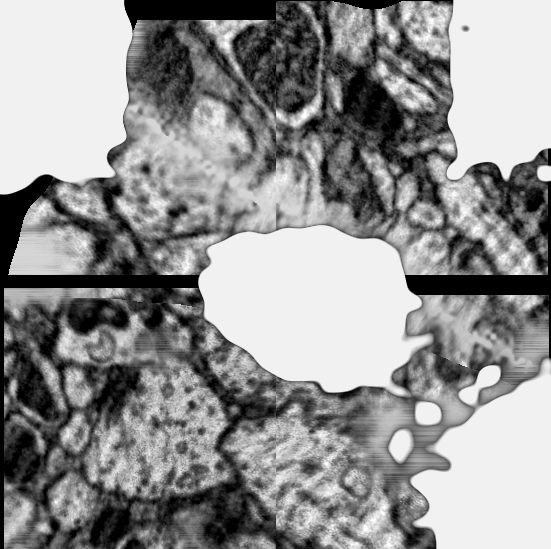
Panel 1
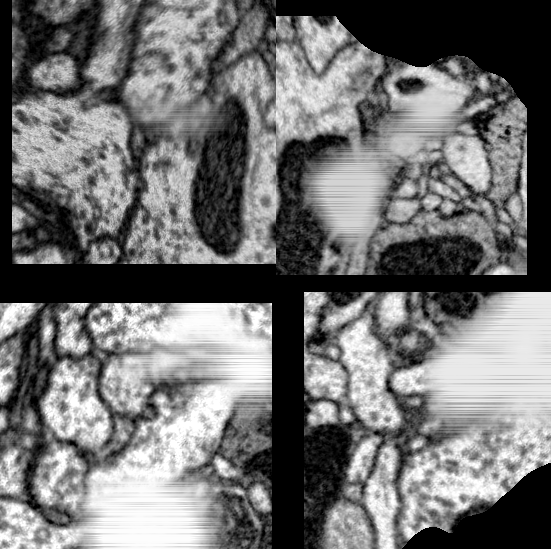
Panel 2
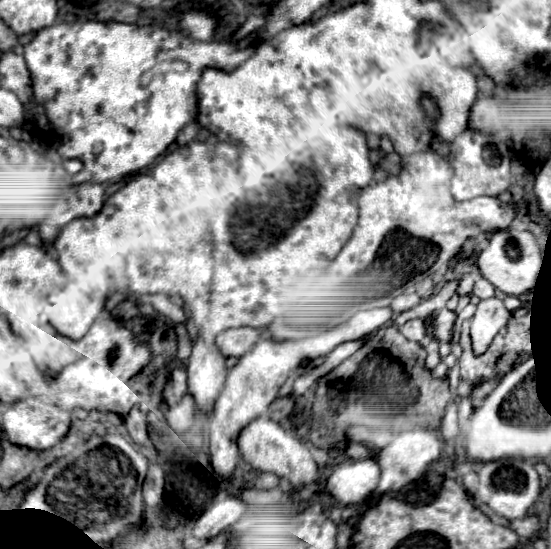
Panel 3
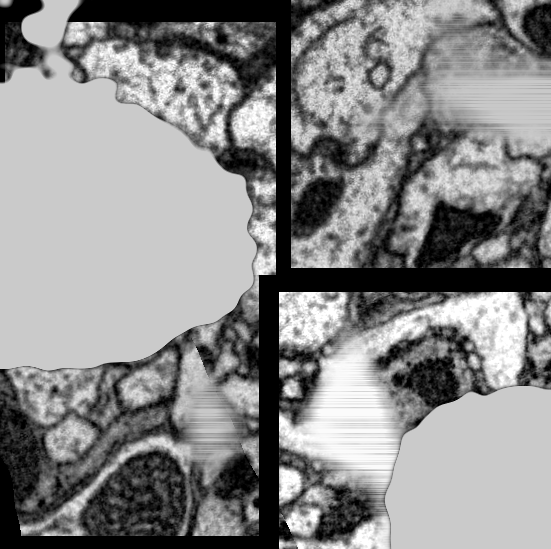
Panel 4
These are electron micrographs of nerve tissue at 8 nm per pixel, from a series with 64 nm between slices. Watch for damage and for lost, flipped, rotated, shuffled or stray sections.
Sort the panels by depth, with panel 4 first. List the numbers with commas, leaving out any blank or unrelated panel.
4, 1, 3, 2

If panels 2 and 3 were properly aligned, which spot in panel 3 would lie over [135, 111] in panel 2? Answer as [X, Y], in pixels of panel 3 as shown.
[211, 105]

